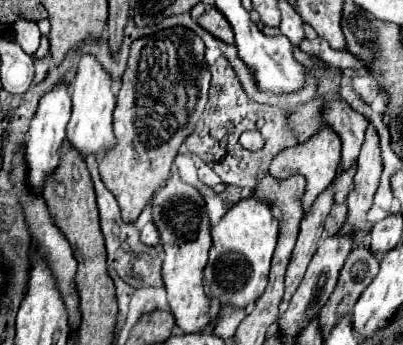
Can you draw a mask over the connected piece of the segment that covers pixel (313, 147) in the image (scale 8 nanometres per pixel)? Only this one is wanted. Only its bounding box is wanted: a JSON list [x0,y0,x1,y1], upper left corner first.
[269,126,341,212]

